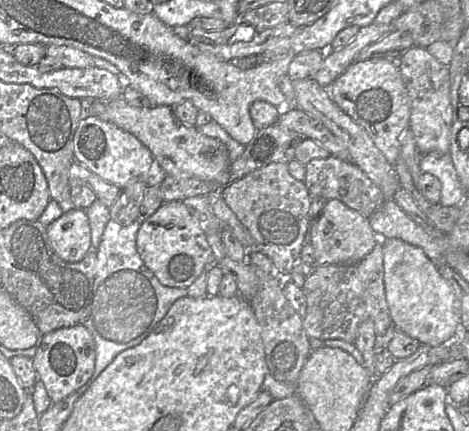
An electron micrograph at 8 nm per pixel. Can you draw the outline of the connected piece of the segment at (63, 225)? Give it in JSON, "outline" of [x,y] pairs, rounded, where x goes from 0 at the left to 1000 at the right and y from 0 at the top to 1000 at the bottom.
{"outline":[[[177,485],[134,494],[98,536],[111,578],[136,606],[166,608],[196,578],[192,520]]]}

